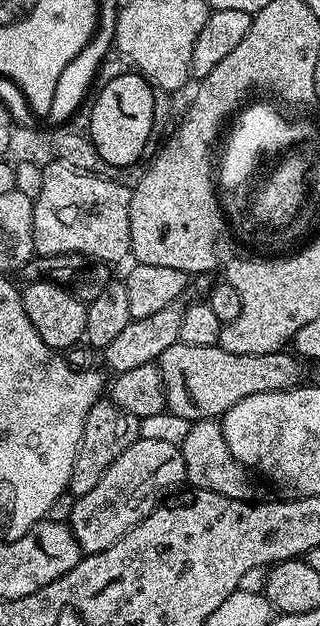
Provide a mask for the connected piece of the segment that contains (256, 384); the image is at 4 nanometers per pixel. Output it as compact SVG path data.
M177 343L169 346L157 363L163 376L170 415L192 422L221 418L230 408L237 406L241 398L249 398L249 394L284 392L304 383L304 365L287 350L273 354L229 354L229 350L214 344L189 346Z

